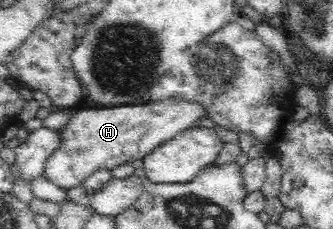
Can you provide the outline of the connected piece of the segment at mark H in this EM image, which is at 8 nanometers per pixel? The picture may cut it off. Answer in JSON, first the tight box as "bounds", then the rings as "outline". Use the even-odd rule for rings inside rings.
{"bounds":[42,99,208,190],"outline":[[[177,99],[115,108],[76,108],[72,110],[70,122],[57,131],[60,134],[59,148],[44,163],[42,175],[65,190],[79,186],[87,176],[99,169],[111,170],[121,164],[141,160],[166,140],[187,131],[203,116],[208,114],[199,103]]]}

